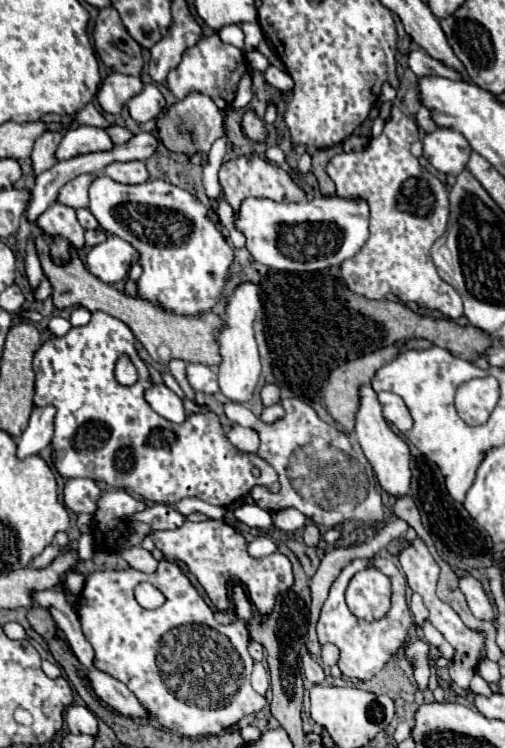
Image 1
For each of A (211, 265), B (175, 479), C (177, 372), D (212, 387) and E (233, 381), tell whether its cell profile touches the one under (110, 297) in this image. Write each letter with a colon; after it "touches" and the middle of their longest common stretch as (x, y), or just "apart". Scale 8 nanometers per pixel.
A: touches (171, 310)
B: touches (120, 321)
C: touches (180, 359)
D: touches (203, 364)
E: touches (217, 341)

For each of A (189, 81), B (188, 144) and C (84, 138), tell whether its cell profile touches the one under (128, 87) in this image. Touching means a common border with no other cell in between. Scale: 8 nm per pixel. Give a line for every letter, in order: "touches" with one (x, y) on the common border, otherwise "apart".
A: apart
B: apart
C: apart

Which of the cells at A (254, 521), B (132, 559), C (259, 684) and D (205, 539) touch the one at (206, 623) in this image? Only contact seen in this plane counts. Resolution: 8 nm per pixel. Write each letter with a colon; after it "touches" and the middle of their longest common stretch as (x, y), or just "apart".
A: apart
B: touches (143, 571)
C: touches (252, 686)
D: touches (245, 590)

